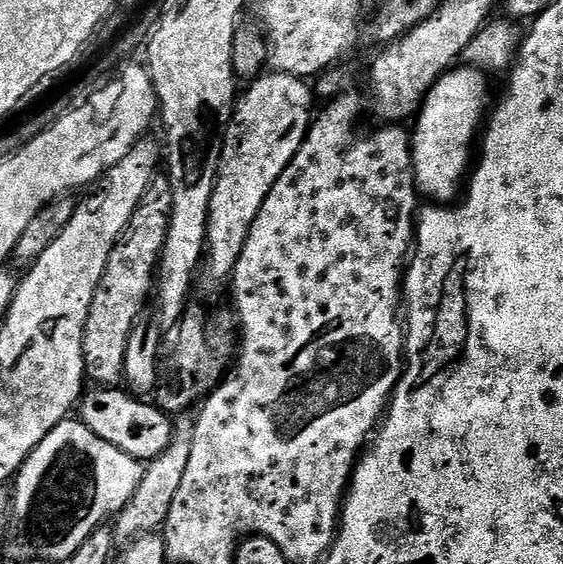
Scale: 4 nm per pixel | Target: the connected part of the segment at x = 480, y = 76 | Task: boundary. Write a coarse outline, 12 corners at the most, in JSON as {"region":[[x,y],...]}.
{"region":[[489,76],[432,86],[410,135],[419,194],[451,204],[486,119]]}

